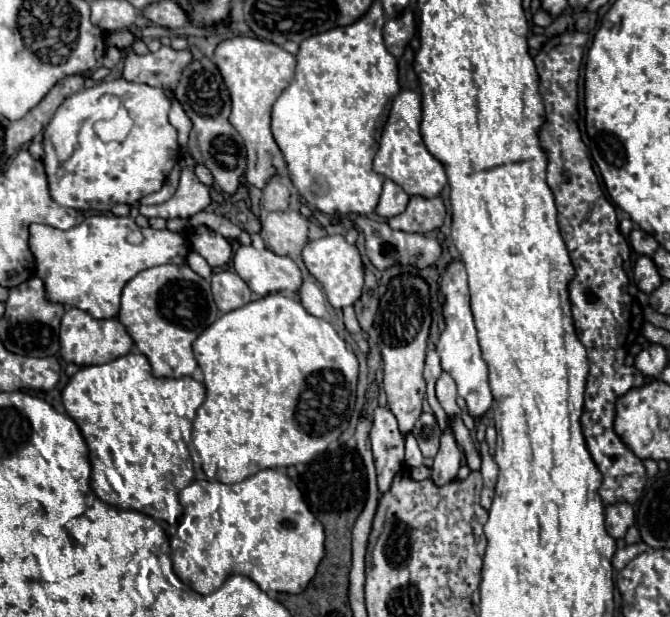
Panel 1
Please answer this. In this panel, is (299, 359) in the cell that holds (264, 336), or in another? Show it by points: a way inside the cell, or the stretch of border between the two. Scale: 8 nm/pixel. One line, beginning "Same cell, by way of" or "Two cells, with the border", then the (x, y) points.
Same cell, by way of (270, 327), (294, 339)

